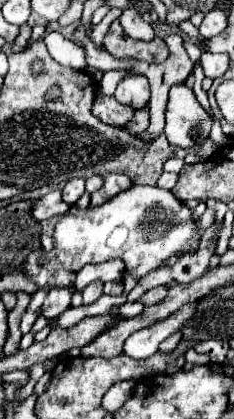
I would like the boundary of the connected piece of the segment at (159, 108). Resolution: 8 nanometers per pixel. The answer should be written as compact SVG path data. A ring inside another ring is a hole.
M166 35L164 41L166 41L166 45L168 45L168 49L170 49L170 57L168 57L164 63L160 63L160 65L132 65L132 67L128 67L128 69L108 71L108 73L104 73L104 77L102 77L102 81L100 81L102 93L104 93L104 95L112 95L114 89L116 89L116 83L120 83L120 79L124 79L126 75L136 75L136 73L138 73L138 75L144 75L144 77L148 79L150 89L152 89L152 97L150 97L150 125L148 125L148 129L142 133L142 141L146 141L146 143L148 143L148 141L154 141L158 135L164 133L164 111L166 111L166 99L168 99L170 87L172 87L172 85L178 85L178 83L184 83L186 77L188 77L188 75L192 73L192 69L194 69L192 61L190 61L190 57L188 57L184 45L182 45L182 37L180 37L180 35Z

